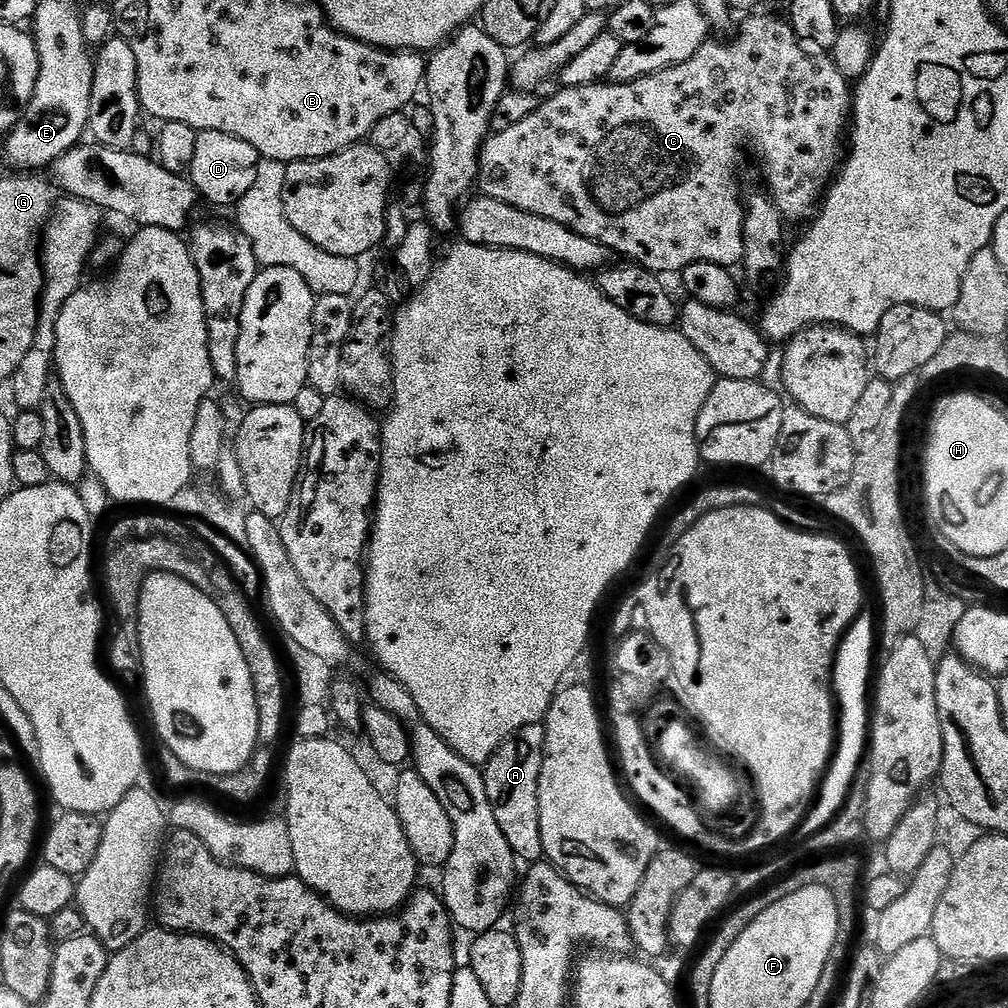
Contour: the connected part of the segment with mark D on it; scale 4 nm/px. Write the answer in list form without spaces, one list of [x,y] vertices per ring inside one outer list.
[[[218,130],[197,132],[190,179],[203,199],[205,196],[212,204],[235,206],[250,191],[250,186],[254,186],[254,177],[258,174],[261,159],[260,152],[254,150],[250,142],[242,142],[242,138],[234,138]]]

